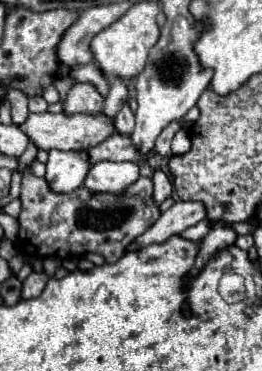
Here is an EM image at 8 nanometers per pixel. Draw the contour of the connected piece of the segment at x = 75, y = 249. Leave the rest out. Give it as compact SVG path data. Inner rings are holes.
M22 169L22 193L20 193L22 211L18 215L20 233L16 247L26 255L42 255L42 257L56 257L56 259L68 259L70 255L82 257L88 253L98 253L106 259L106 263L116 263L124 253L126 247L142 235L158 217L158 205L152 201L152 181L146 177L140 177L138 183L128 189L122 195L110 195L110 193L92 193L86 187L78 187L72 193L54 193L50 191L46 179L32 175L30 169Z

